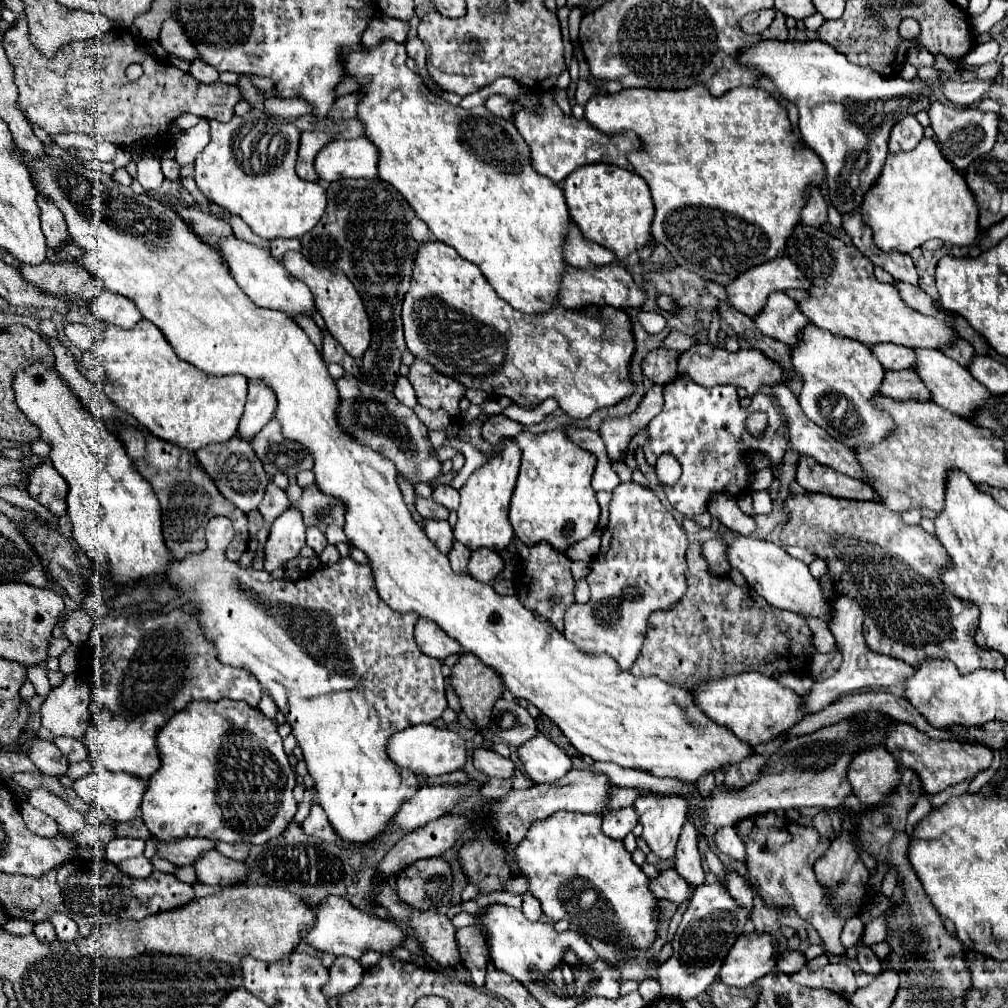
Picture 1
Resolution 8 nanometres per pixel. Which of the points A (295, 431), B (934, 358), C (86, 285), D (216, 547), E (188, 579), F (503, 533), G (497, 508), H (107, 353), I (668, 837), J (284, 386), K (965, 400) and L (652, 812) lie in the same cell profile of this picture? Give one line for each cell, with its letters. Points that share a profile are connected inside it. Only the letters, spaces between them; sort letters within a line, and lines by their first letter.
A J
B K
C
D E
F G
H
I L

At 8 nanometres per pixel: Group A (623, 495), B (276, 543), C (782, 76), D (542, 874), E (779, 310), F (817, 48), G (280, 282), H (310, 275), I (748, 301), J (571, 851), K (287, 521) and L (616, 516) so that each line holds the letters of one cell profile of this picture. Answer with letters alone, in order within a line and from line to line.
A L
B K
C F
D J
E
G
H
I

